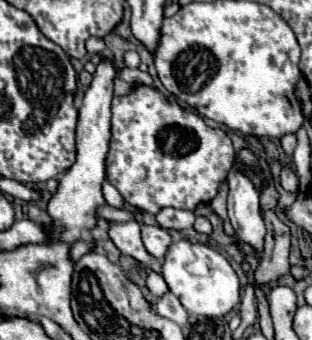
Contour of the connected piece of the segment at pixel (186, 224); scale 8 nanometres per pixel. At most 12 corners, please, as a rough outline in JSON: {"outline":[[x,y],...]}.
{"outline":[[161,209],[155,215],[163,229],[189,229],[195,215],[183,209]]}

